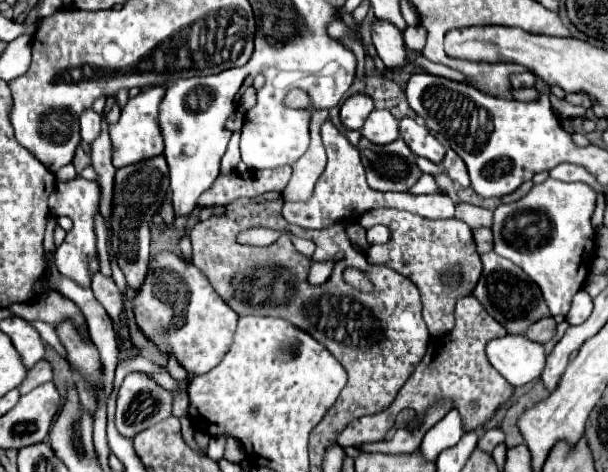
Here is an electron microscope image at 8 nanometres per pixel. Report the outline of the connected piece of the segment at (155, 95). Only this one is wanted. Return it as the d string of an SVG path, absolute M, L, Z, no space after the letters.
M151 87L151 89L141 91L137 97L131 97L127 101L127 105L121 109L119 121L109 125L109 137L111 137L111 147L113 147L113 165L115 165L115 169L163 153L163 135L161 135L159 121L157 121L159 103L161 103L163 95L165 95L165 87Z

